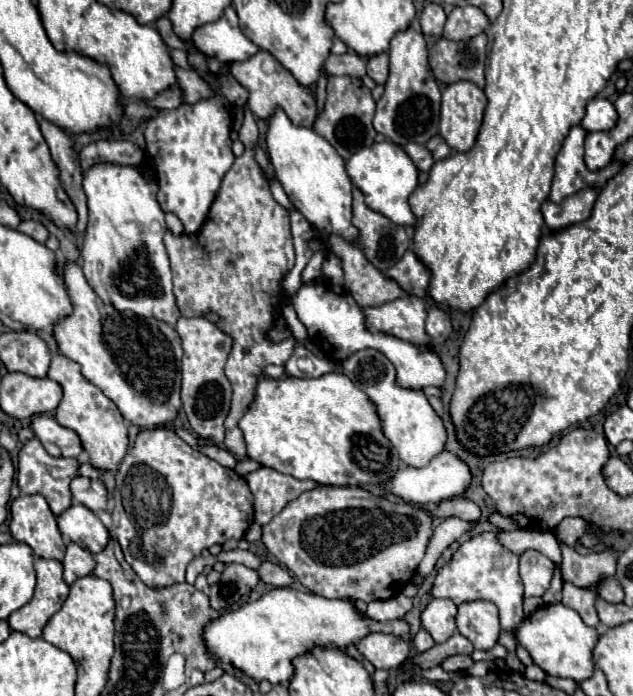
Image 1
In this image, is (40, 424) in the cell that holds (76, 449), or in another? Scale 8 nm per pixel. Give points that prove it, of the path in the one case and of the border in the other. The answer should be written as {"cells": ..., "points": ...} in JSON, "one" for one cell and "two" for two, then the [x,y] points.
{"cells":"one","points":[[55,427]]}

